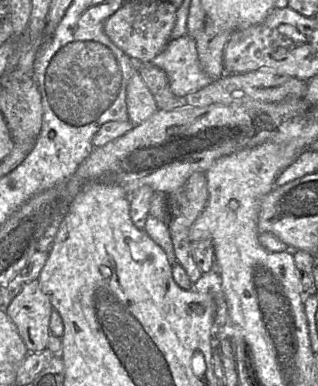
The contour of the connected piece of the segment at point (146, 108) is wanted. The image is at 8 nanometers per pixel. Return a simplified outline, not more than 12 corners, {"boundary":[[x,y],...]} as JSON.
{"boundary":[[138,71],[128,81],[129,121],[141,124],[158,110]]}

